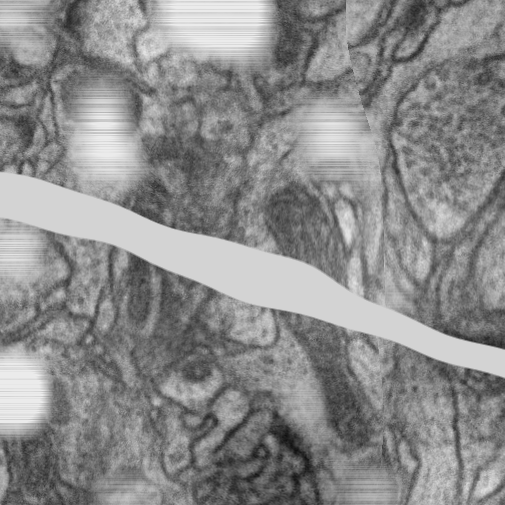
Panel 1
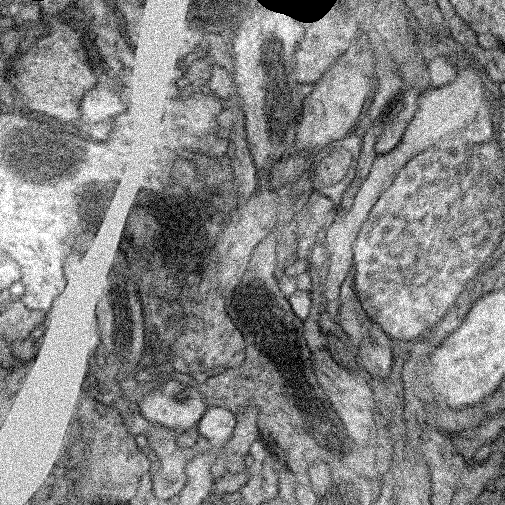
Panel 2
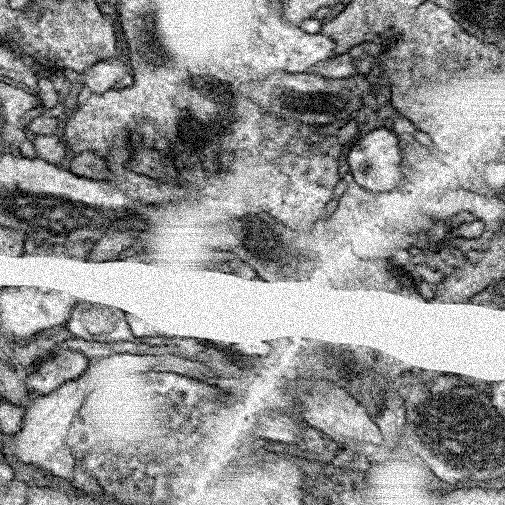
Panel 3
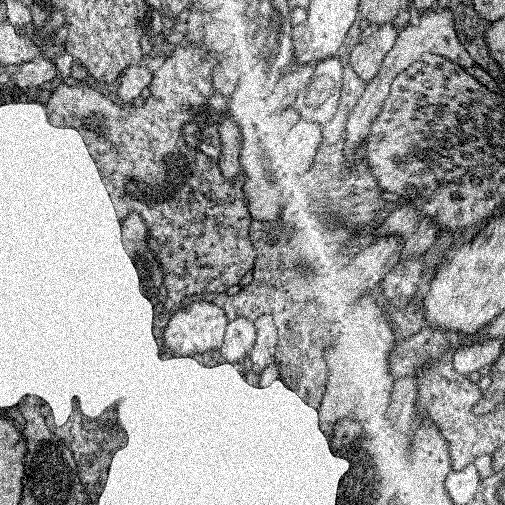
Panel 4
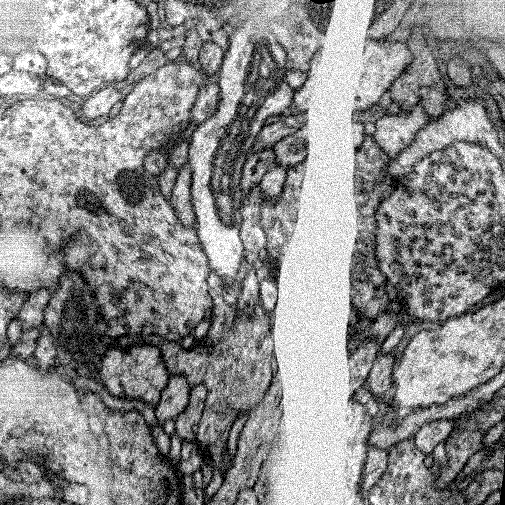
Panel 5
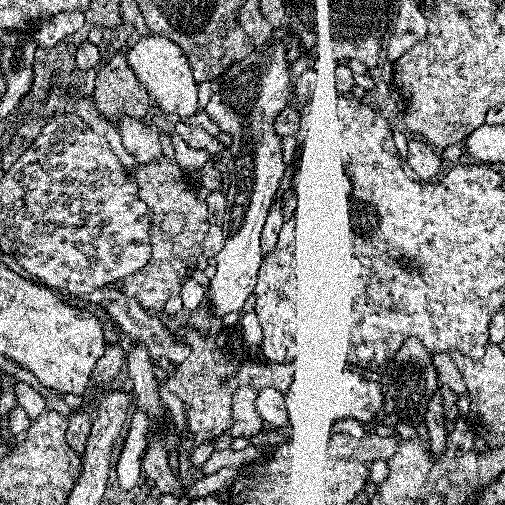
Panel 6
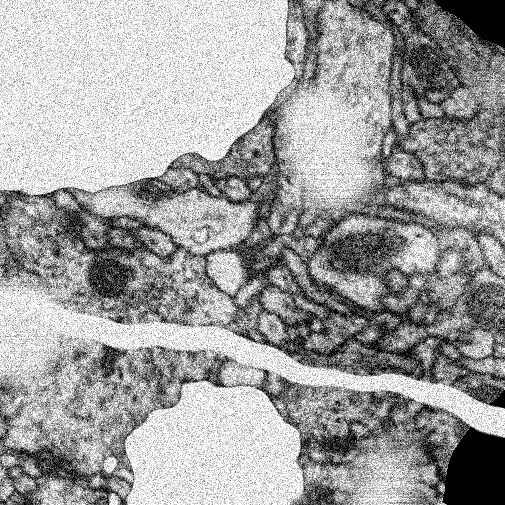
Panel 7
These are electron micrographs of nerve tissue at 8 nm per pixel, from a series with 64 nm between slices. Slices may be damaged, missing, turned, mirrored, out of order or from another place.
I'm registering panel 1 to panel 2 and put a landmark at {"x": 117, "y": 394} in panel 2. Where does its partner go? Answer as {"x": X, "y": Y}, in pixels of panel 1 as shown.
{"x": 133, "y": 371}

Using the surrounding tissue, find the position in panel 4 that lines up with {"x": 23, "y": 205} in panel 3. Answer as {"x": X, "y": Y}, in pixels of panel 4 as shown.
{"x": 257, "y": 6}

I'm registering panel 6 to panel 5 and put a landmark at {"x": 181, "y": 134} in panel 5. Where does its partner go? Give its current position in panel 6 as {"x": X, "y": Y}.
{"x": 299, "y": 151}

